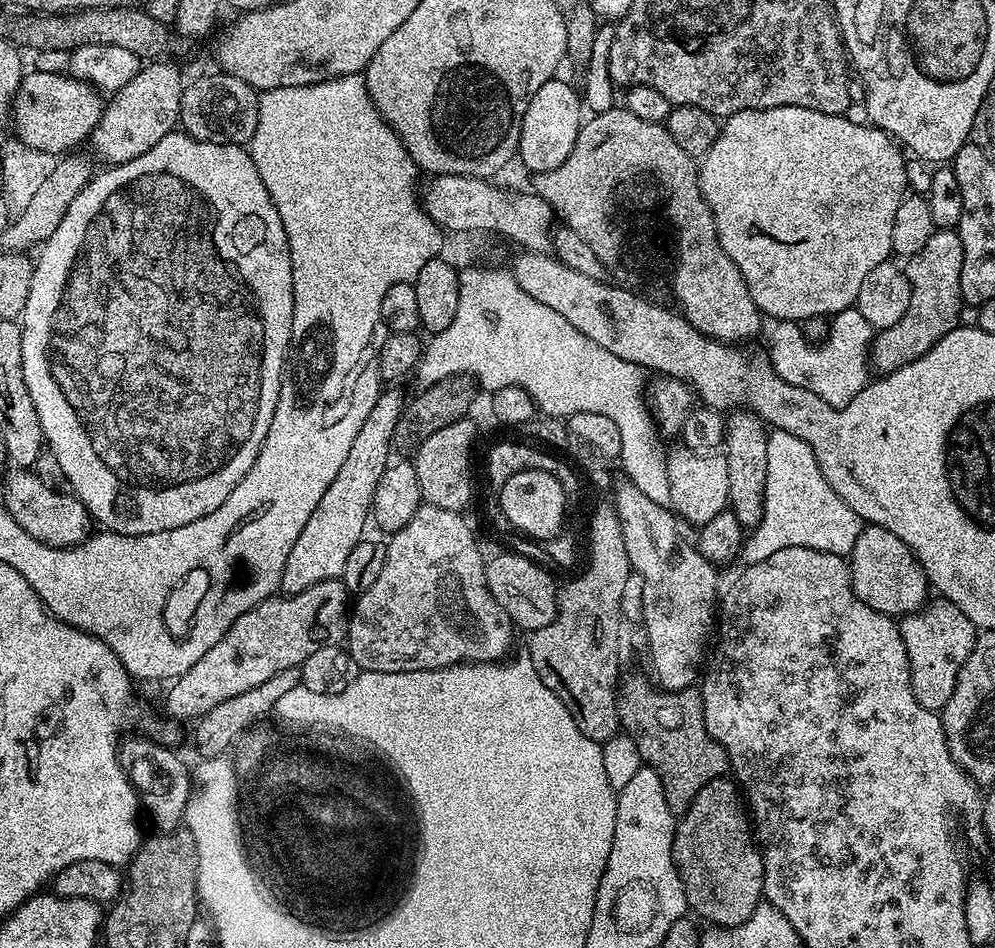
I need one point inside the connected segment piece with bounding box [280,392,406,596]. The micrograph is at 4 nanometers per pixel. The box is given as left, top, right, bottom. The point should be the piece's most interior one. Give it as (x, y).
(337, 525)

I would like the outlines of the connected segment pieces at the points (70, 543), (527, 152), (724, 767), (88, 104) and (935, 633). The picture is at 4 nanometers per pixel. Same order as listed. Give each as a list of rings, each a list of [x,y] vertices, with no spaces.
[[[12,470],[8,474],[4,480],[2,507],[12,515],[14,522],[18,522],[18,526],[22,526],[22,530],[26,530],[26,534],[30,534],[30,538],[55,548],[74,548],[88,539],[90,517],[84,503],[75,495],[51,488],[32,470]]]
[[[553,78],[538,86],[538,94],[530,98],[530,106],[526,106],[526,118],[522,118],[518,149],[518,160],[528,167],[529,173],[549,172],[570,158],[570,150],[574,150],[582,123],[582,96],[577,89],[575,92],[572,88],[571,83]]]
[[[627,676],[619,681],[616,690],[616,709],[621,729],[637,744],[643,763],[652,768],[658,778],[662,778],[666,806],[670,806],[672,815],[679,818],[690,806],[690,802],[694,802],[698,790],[702,790],[706,782],[719,780],[729,771],[728,755],[724,747],[706,730],[704,707],[695,687],[684,688],[678,692],[663,691],[644,676]]]
[[[28,70],[21,79],[20,91],[14,101],[15,135],[26,147],[37,148],[59,157],[79,149],[76,147],[91,137],[105,107],[105,97],[85,80],[77,80],[71,74],[59,76],[56,72]]]
[[[934,600],[903,617],[899,625],[910,662],[910,686],[914,690],[914,698],[918,698],[918,706],[939,714],[944,711],[946,702],[950,702],[950,694],[954,694],[958,674],[976,645],[978,629],[949,600]]]

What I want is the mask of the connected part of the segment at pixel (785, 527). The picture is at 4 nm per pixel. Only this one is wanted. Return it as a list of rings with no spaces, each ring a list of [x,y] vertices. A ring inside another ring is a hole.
[[[775,430],[769,431],[766,446],[766,490],[764,491],[764,513],[762,522],[758,522],[747,533],[742,549],[742,560],[745,565],[762,562],[762,558],[770,558],[778,550],[786,550],[790,546],[802,546],[810,550],[822,550],[826,554],[838,554],[851,557],[854,542],[858,542],[858,534],[862,521],[834,490],[830,490],[830,482],[822,478],[822,470],[818,466],[818,458],[814,458],[814,450],[802,438],[794,438],[794,434],[786,434]]]

